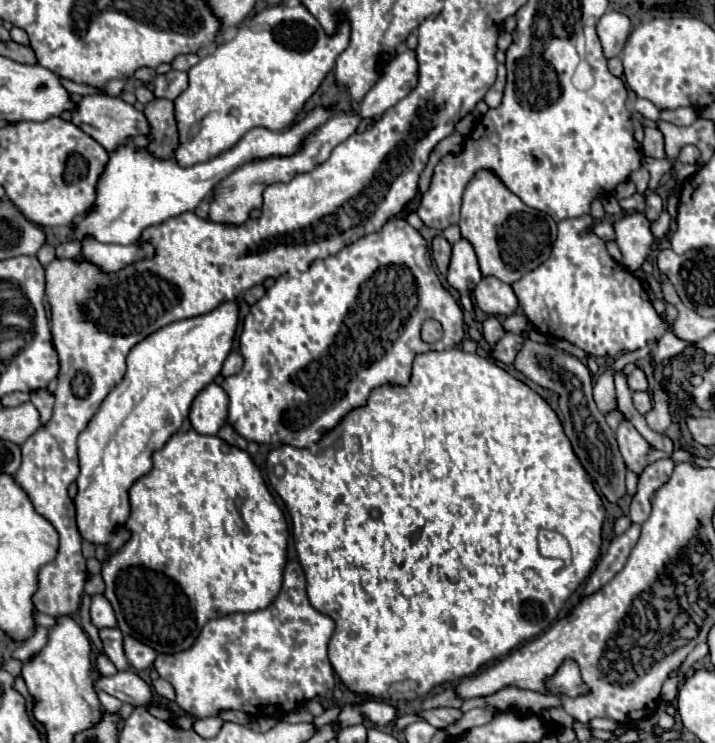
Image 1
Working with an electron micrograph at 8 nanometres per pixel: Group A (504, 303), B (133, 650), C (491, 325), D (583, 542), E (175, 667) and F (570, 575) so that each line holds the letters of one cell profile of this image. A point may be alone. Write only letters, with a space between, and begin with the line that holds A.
A
B
C
D F
E

